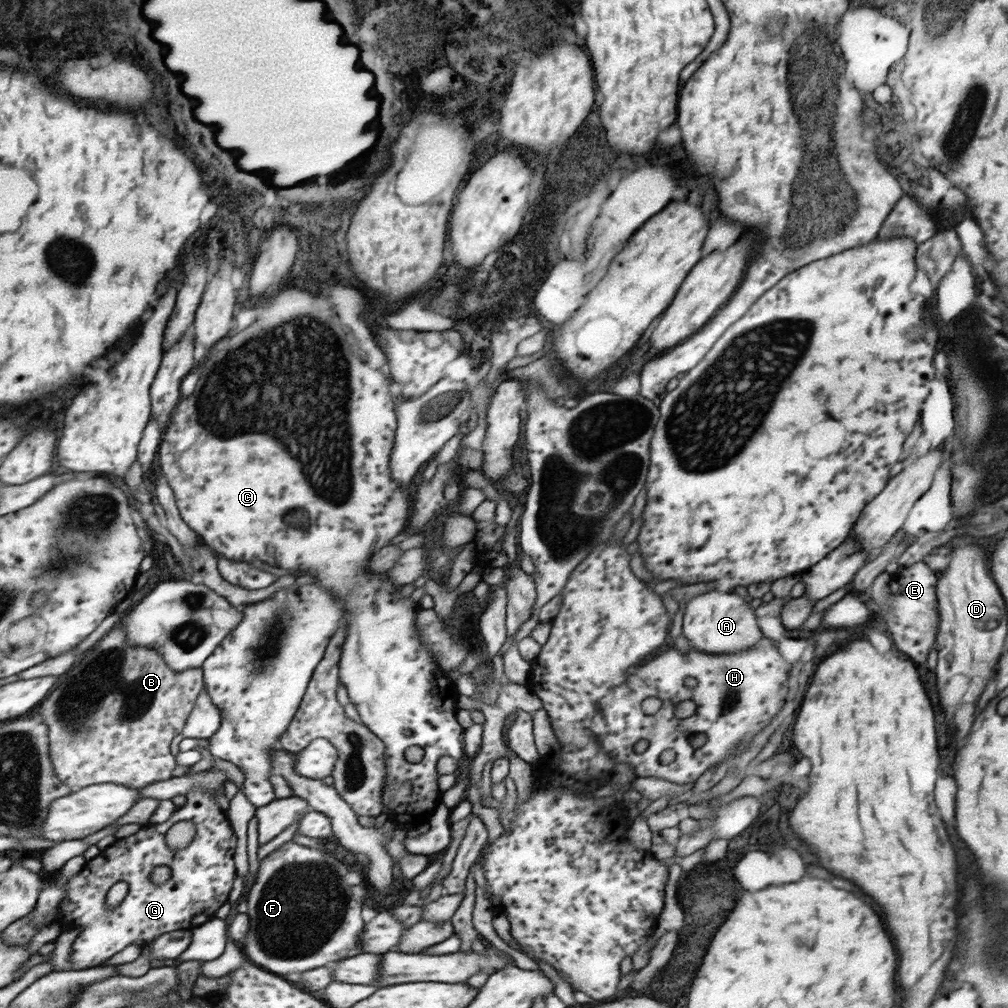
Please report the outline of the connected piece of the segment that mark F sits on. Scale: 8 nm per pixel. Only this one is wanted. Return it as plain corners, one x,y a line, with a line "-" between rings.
287,841
259,862
254,885
247,893
247,914
251,919
246,940
246,956
253,963
277,975
293,978
310,970
327,966
361,953
363,922
359,918
361,906
353,900
353,886
345,882
350,865
335,858
332,852
321,851

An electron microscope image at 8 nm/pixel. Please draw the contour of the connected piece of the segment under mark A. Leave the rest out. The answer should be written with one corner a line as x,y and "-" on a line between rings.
713,594
689,599
685,602
681,632
692,650
705,654
733,654
747,651
753,649
757,640
761,638
753,609
737,594

